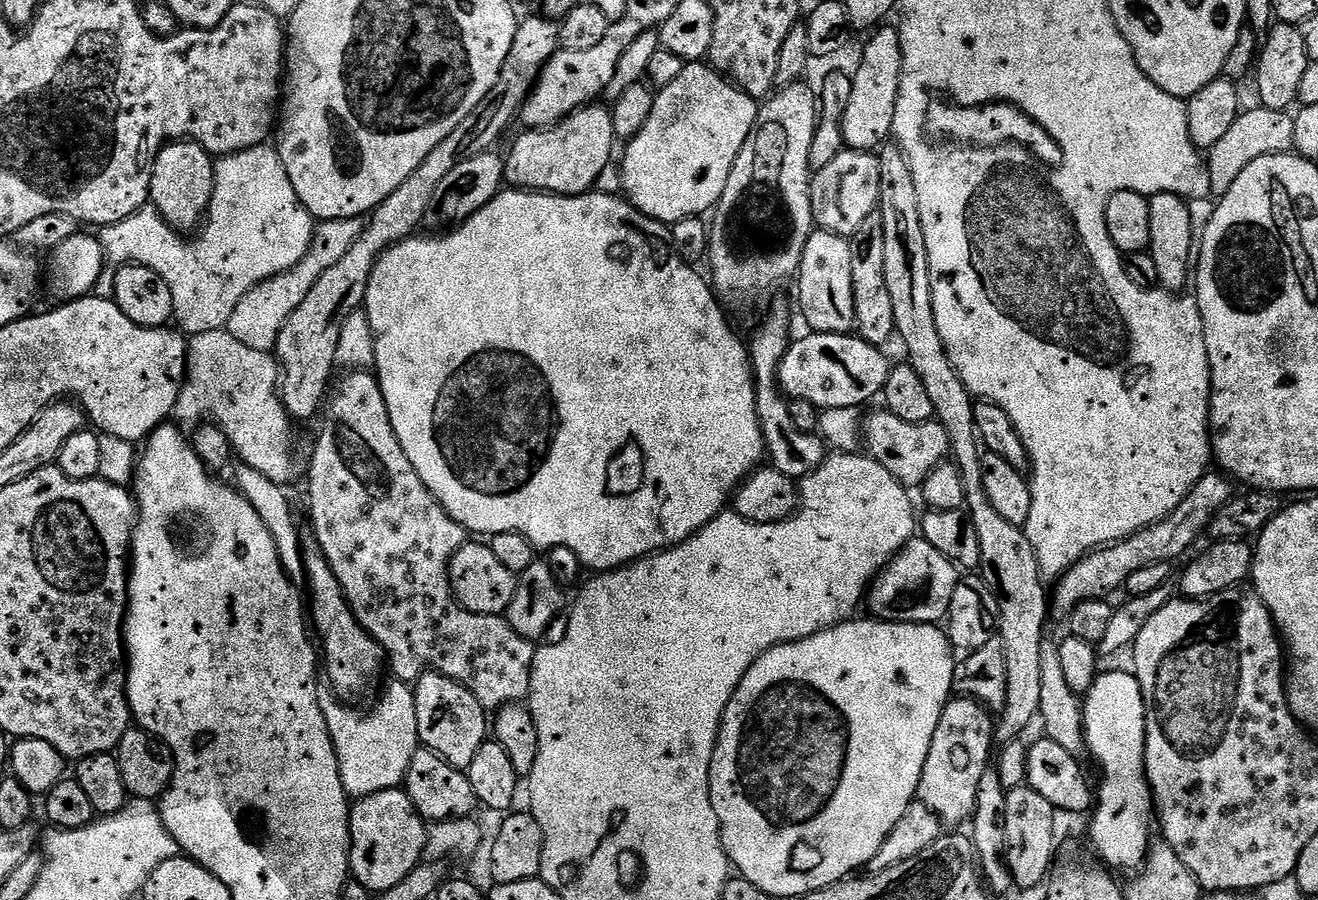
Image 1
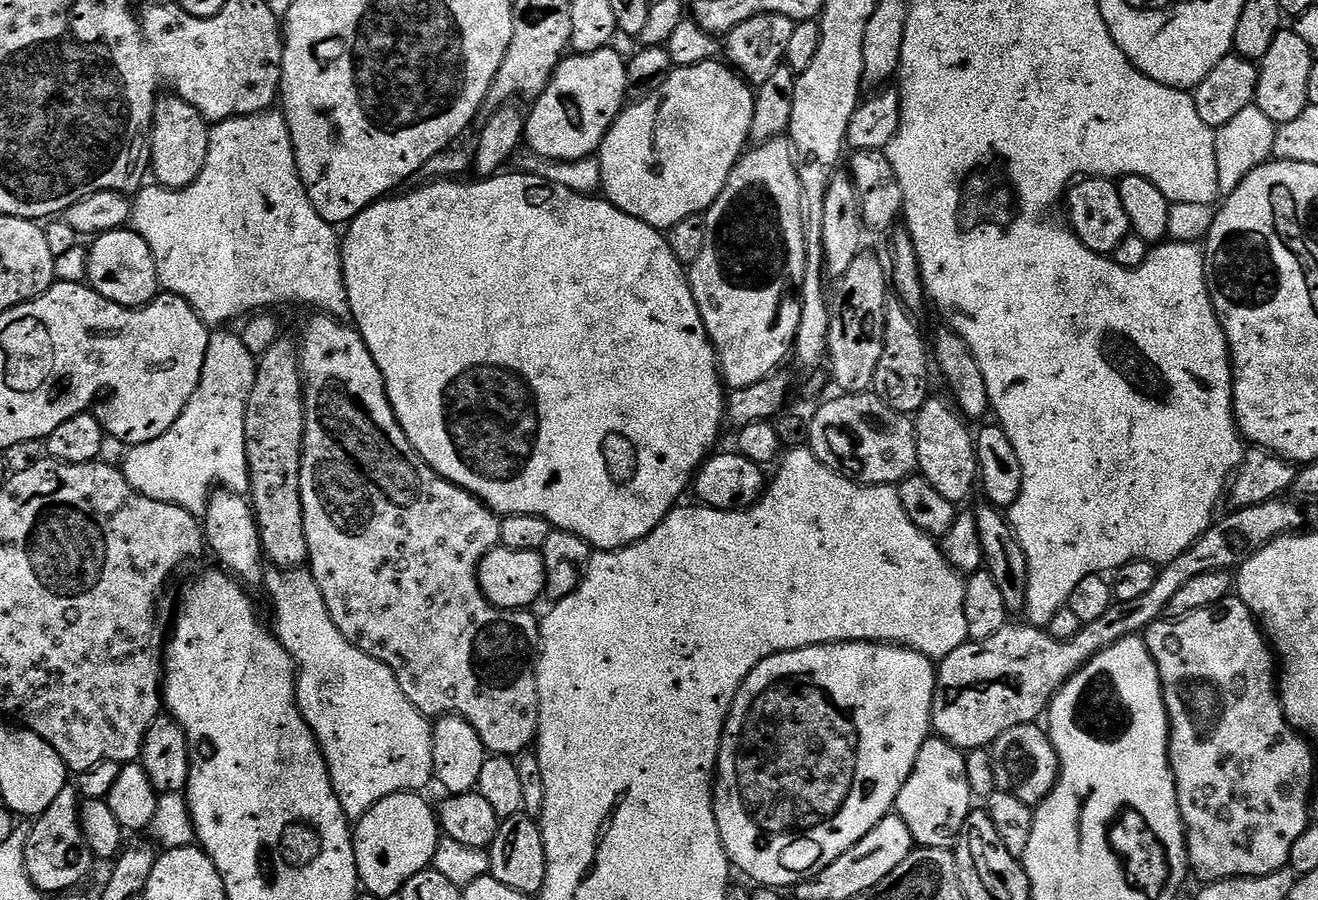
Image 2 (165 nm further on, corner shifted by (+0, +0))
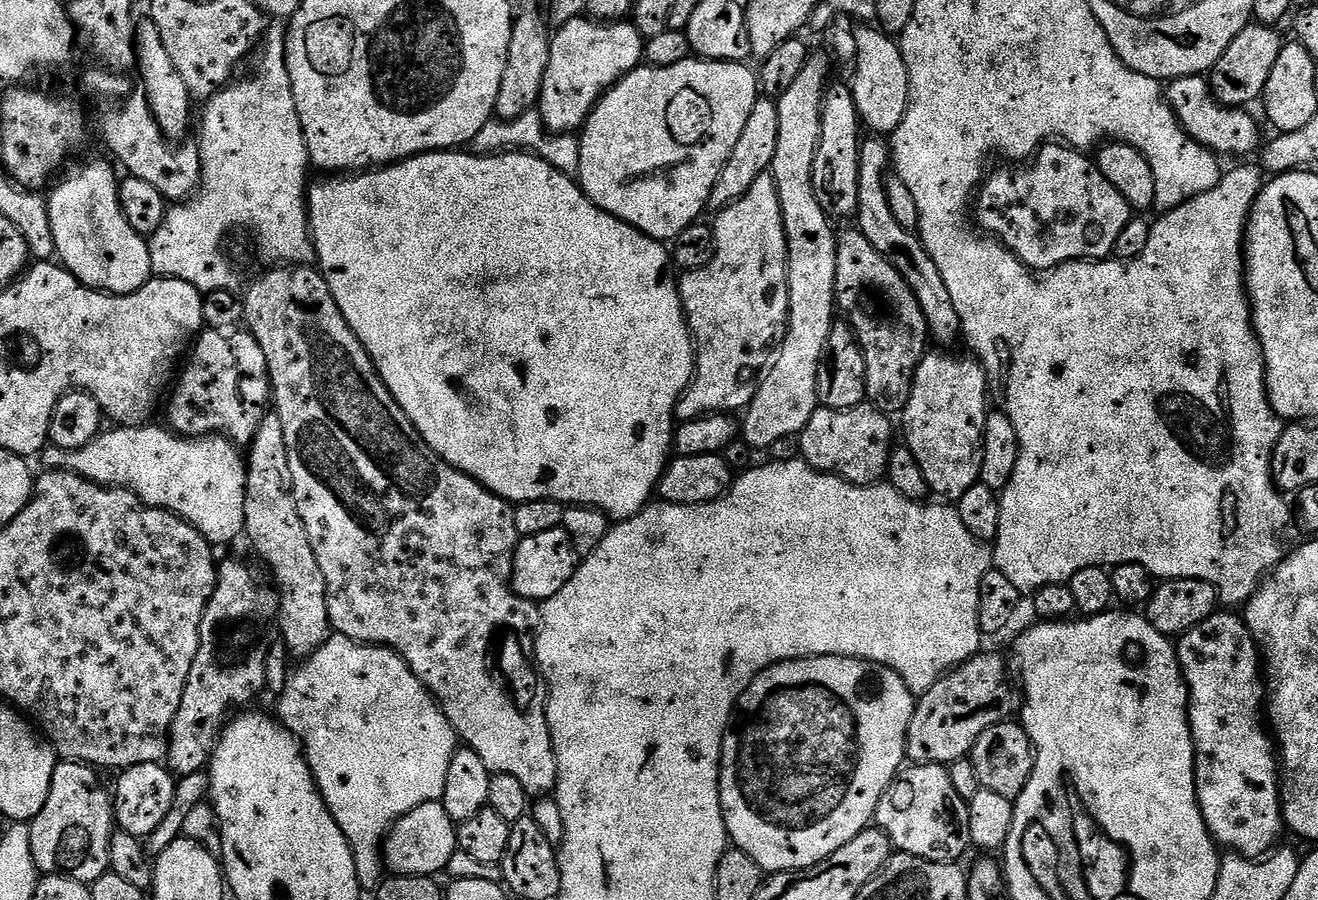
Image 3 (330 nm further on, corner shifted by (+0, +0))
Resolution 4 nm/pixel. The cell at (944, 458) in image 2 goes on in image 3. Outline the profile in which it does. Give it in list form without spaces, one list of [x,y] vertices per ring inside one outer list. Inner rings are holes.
[[[932,350],[920,359],[920,365],[914,374],[914,382],[910,390],[910,402],[906,402],[902,413],[903,443],[912,451],[918,467],[926,477],[929,493],[944,502],[959,502],[962,494],[970,490],[970,486],[980,483],[984,431],[990,411],[988,373],[985,372],[979,360],[969,358],[967,355],[966,357],[951,356],[952,354],[948,350]]]

